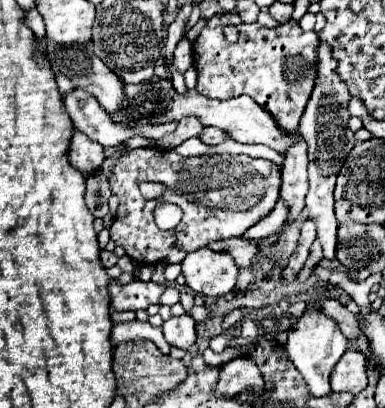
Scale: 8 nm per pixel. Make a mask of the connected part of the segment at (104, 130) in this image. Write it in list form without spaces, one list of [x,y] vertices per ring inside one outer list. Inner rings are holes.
[[[74,89],[64,97],[66,109],[74,121],[74,127],[86,133],[92,141],[98,141],[102,147],[114,147],[128,137],[142,135],[142,137],[164,137],[166,133],[174,131],[176,123],[168,125],[144,125],[144,127],[128,127],[116,125],[110,121],[110,115],[100,107],[100,103],[86,91]]]

